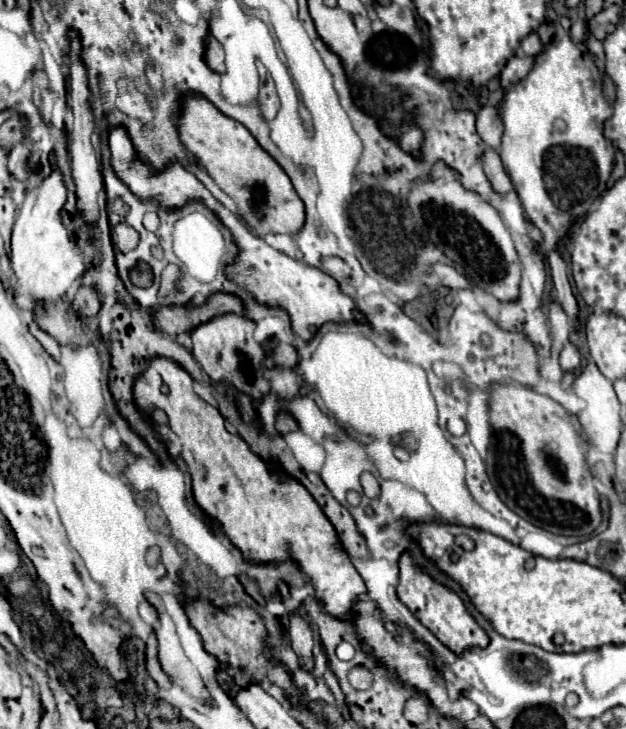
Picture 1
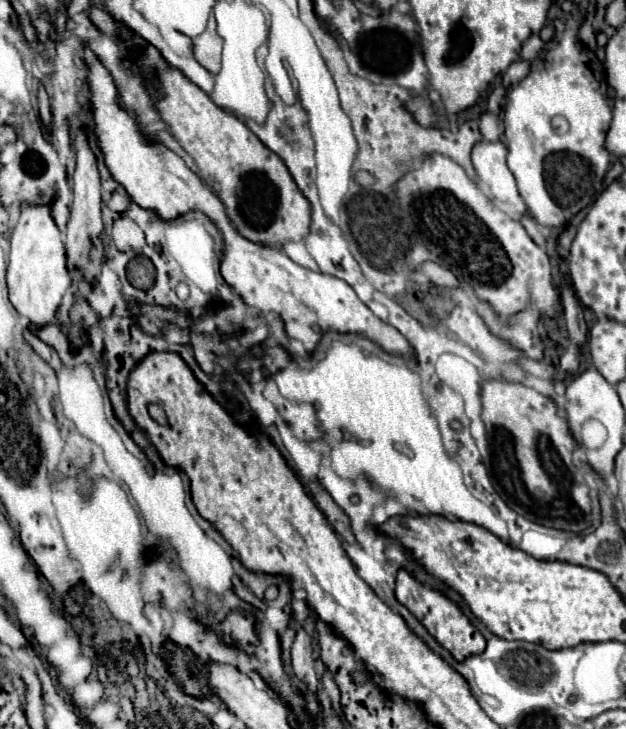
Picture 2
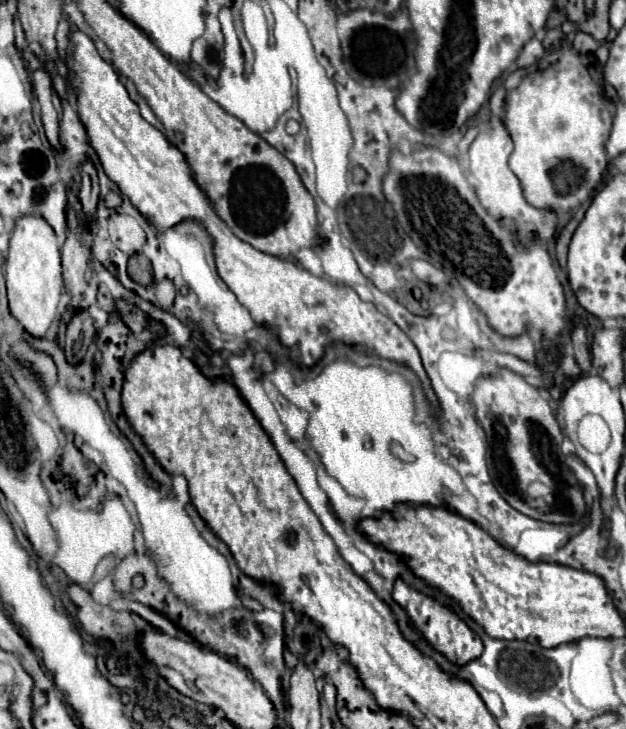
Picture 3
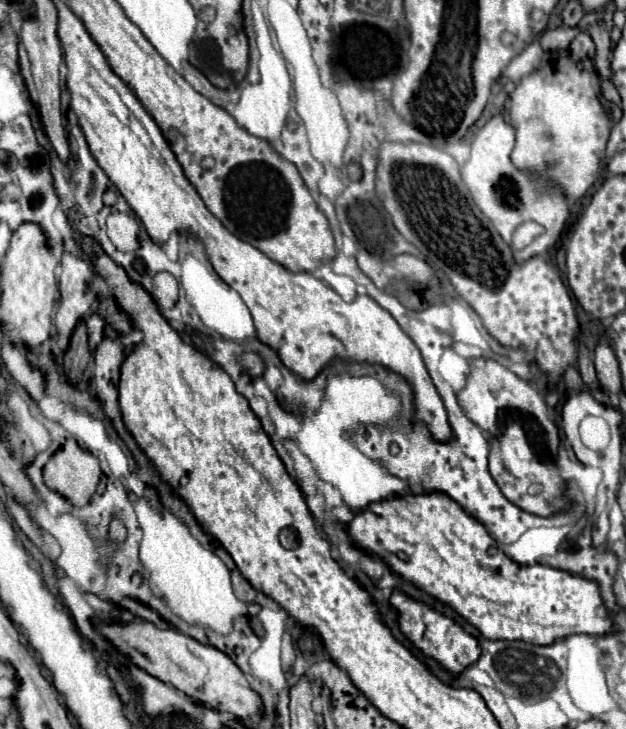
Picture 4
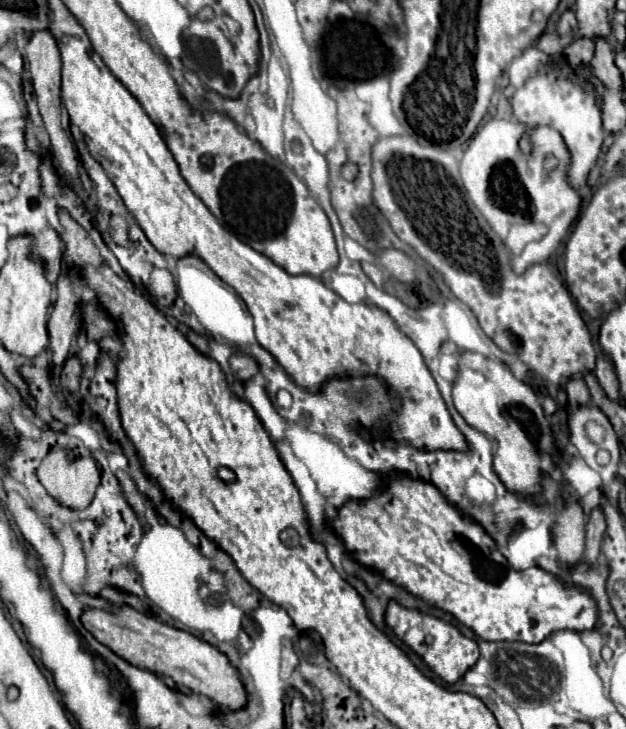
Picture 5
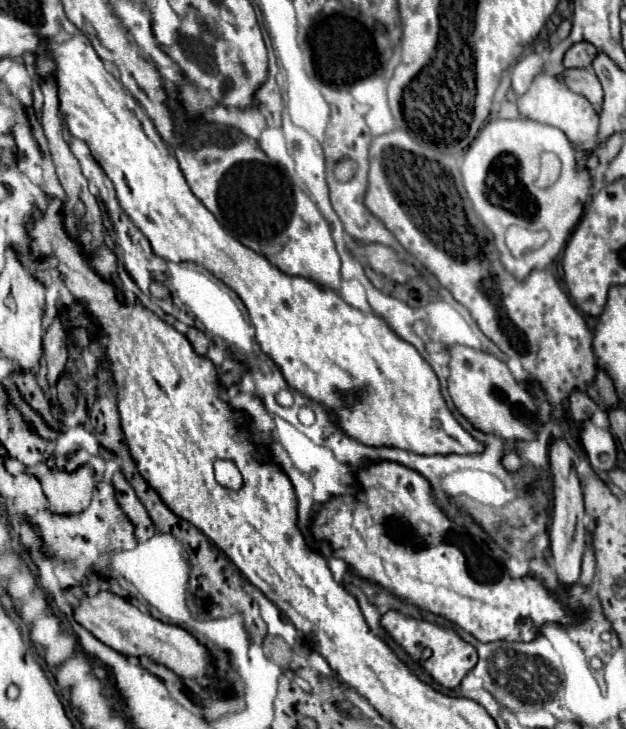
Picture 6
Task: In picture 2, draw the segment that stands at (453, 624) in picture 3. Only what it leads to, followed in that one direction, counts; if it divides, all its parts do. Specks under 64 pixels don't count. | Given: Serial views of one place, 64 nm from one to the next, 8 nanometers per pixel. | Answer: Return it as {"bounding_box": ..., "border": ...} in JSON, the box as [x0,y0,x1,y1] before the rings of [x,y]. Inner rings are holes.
{"bounding_box":[396,568,486,662],"border":[[[404,568],[398,572],[396,576],[396,598],[398,602],[402,602],[422,624],[424,628],[458,660],[462,662],[464,658],[478,654],[486,648],[486,640],[484,636],[472,626],[472,622],[464,616],[464,612],[460,610],[460,606],[456,602],[452,602],[448,596],[444,596],[440,590],[434,590],[430,586],[426,586],[424,582],[418,582],[414,576],[410,576]]]}

